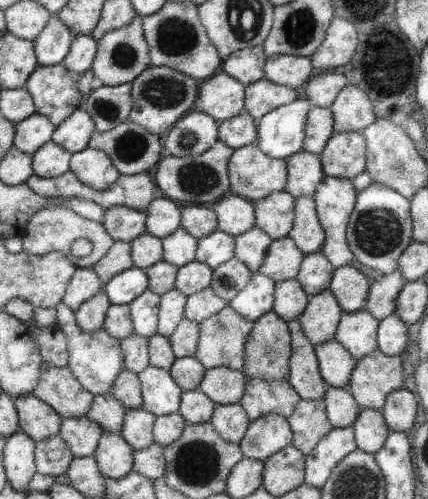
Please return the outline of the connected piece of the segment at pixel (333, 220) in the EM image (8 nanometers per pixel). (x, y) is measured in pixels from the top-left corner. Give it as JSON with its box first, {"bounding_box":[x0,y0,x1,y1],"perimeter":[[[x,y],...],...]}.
{"bounding_box":[311,176,357,269],"perimeter":[[[324,176],[317,183],[315,191],[311,195],[314,199],[314,208],[319,226],[322,228],[324,234],[320,252],[325,256],[325,259],[327,259],[333,269],[337,269],[342,265],[348,265],[354,259],[346,243],[345,231],[349,214],[352,212],[356,200],[356,193],[357,191],[353,187],[351,180]]]}

